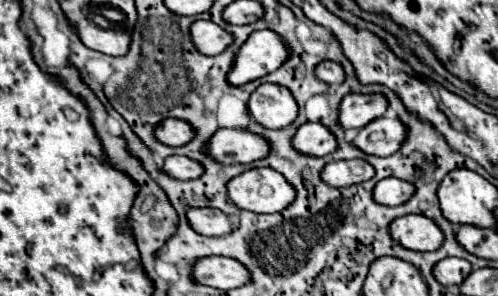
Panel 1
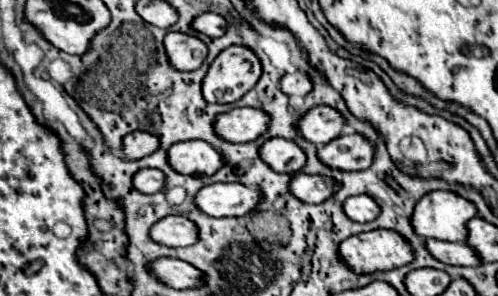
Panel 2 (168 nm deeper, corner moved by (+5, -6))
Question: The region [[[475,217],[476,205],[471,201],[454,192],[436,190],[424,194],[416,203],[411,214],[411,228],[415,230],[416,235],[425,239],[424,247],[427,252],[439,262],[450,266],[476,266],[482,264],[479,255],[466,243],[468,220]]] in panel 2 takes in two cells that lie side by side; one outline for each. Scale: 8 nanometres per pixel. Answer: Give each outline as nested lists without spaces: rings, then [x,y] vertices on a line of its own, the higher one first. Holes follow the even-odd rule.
[[[454,192],[424,194],[411,214],[411,228],[422,239],[465,242],[467,223],[477,217],[476,205]]]
[[[425,239],[424,247],[427,252],[439,262],[450,266],[476,266],[481,265],[479,255],[465,242],[447,242]]]

